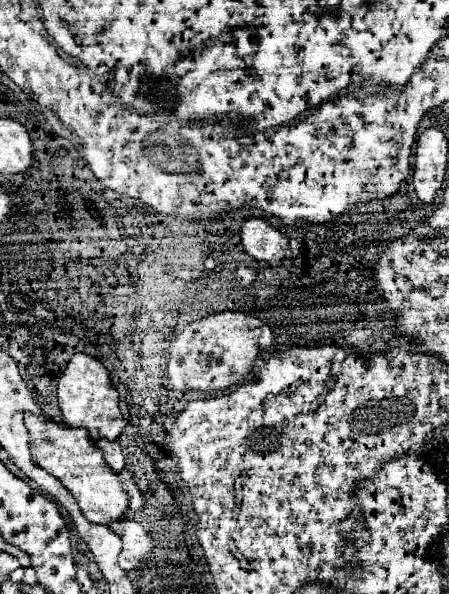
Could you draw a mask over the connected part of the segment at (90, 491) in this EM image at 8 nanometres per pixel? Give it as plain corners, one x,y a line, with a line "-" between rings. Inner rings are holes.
25,412
25,426
29,430
29,444
33,462
61,480
61,484
75,496
81,506
83,516
95,524
109,524
113,520
121,520
127,512
127,494
119,482
119,476
103,464
101,452
89,440
85,428
69,428
61,426
45,416
35,416

